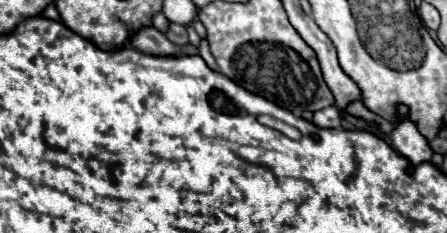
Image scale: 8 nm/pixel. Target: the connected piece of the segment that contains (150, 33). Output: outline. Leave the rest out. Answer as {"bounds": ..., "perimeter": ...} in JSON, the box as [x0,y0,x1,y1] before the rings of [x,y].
{"bounds":[130,26,178,56],"perimeter":[[[152,26],[138,30],[132,36],[130,44],[136,50],[140,50],[144,54],[152,54],[152,56],[176,56],[176,52],[178,52],[176,44],[170,44],[170,40],[166,40],[166,36]]]}

